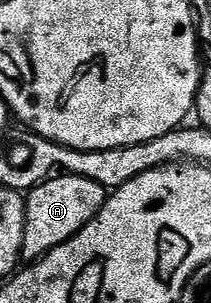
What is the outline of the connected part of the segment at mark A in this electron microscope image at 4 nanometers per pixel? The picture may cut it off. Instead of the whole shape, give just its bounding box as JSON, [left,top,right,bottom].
[20,175,107,262]

